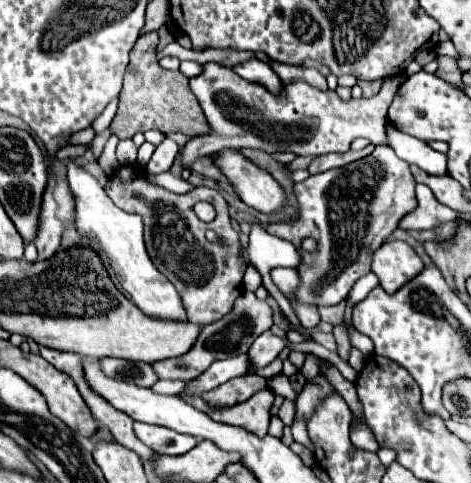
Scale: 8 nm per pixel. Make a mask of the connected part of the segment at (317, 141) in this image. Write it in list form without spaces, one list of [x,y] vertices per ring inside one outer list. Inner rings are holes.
[[[203,64],[201,74],[189,78],[189,86],[211,124],[211,132],[201,138],[191,138],[181,148],[179,160],[183,170],[191,168],[197,158],[225,148],[259,148],[267,154],[293,152],[297,156],[321,156],[327,152],[347,152],[351,140],[359,136],[373,144],[387,144],[387,108],[399,88],[399,76],[387,76],[379,94],[373,98],[351,98],[347,102],[333,90],[321,92],[305,82],[287,84],[281,96],[273,96],[263,86],[233,74],[231,68],[209,64]]]

